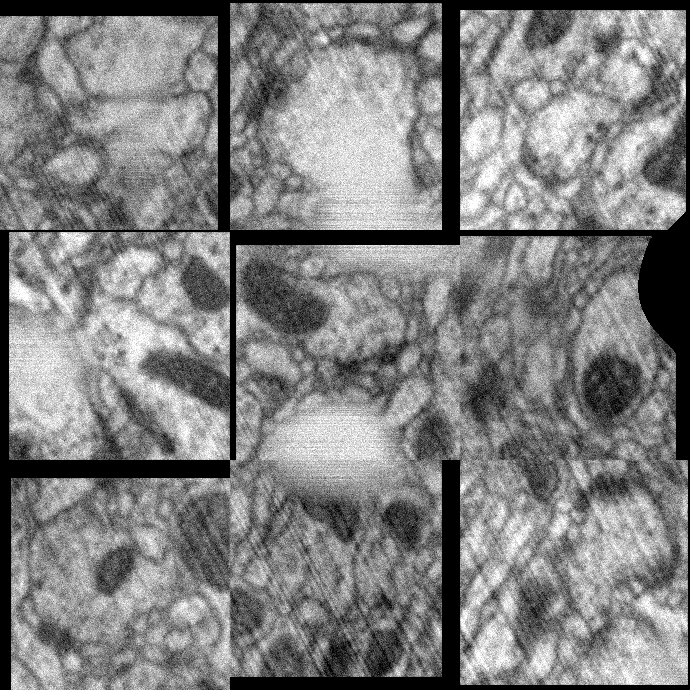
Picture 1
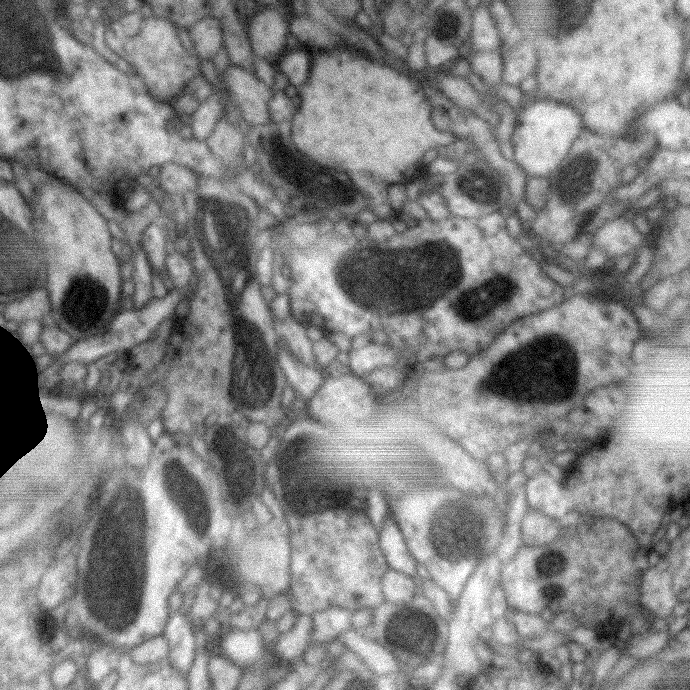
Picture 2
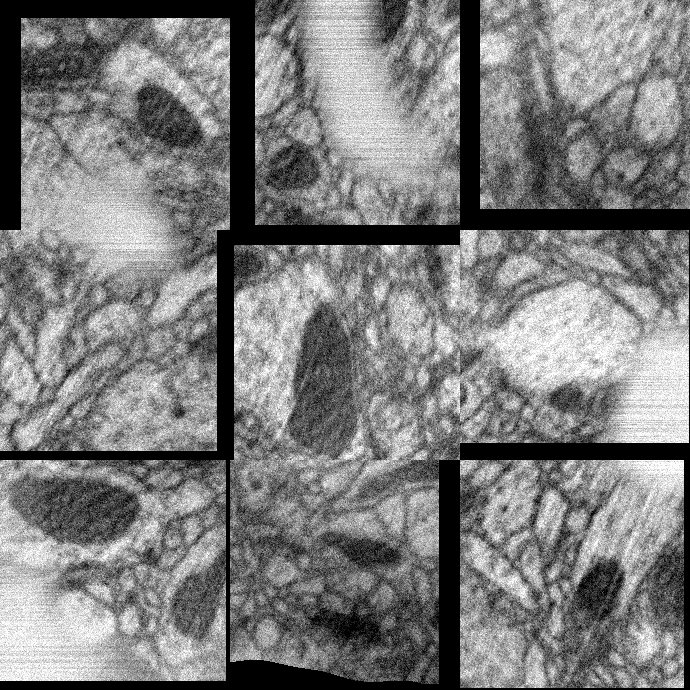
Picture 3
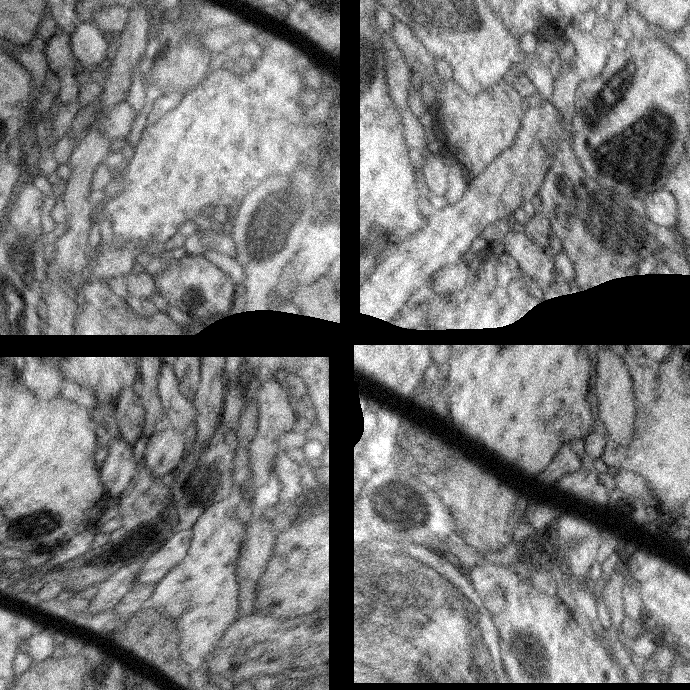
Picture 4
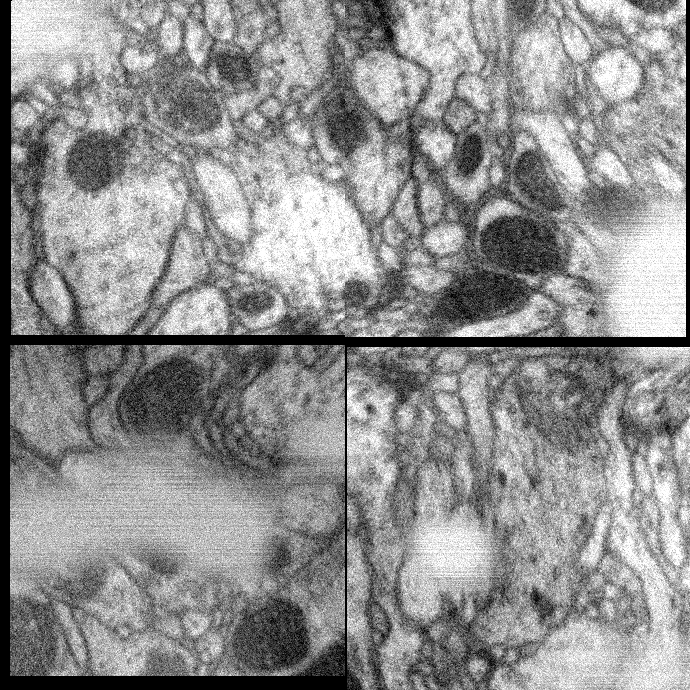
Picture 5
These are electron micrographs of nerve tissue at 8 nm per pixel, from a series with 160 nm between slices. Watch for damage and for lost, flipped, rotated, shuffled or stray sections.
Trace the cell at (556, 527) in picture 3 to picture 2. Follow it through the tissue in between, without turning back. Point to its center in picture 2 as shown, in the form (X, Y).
(142, 277)

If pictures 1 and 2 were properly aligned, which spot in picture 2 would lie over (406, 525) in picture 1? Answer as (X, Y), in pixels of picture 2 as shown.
(239, 496)

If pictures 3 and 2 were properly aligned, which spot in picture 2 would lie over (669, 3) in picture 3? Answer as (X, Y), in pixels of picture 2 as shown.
(564, 49)

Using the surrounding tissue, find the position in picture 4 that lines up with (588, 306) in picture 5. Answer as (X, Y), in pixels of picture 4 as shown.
(216, 552)

